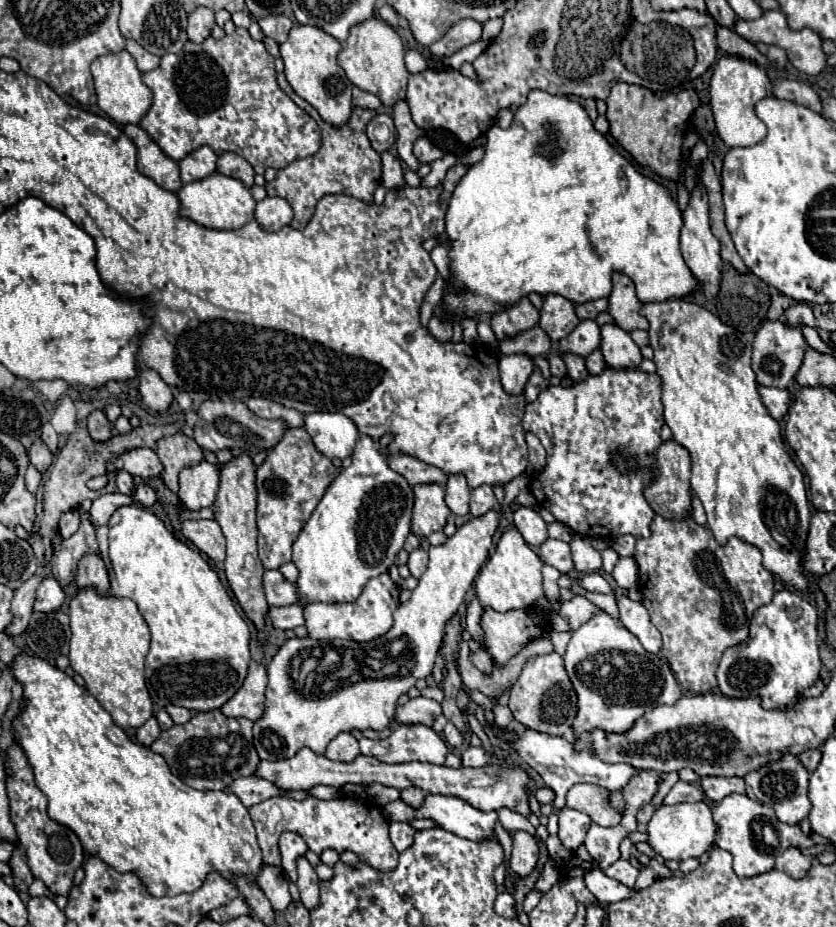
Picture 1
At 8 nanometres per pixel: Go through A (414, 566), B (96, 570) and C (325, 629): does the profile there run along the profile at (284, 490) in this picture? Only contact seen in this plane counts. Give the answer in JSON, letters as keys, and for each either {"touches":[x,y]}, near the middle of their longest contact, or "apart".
{"A":"apart","B":"apart","C":"apart"}

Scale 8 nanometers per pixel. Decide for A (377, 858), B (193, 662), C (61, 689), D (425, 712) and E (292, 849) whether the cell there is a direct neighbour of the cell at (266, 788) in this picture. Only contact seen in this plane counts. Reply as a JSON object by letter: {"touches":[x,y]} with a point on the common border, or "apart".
{"A":{"touches":[264,800]},"B":"apart","C":{"touches":[238,798]},"D":"apart","E":"apart"}

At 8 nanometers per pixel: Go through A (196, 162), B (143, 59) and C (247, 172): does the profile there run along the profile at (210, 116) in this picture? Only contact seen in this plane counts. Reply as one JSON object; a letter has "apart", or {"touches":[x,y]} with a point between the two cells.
{"A":{"touches":[199,148]},"B":{"touches":[153,68]},"C":{"touches":[242,156]}}

